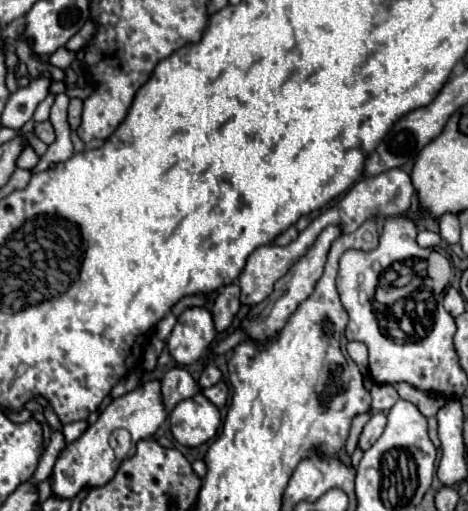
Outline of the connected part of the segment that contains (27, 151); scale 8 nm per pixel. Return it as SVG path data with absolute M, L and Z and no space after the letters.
M26 143L24 149L22 149L22 153L20 153L20 157L16 159L16 165L18 165L20 169L32 169L36 163L38 163L36 151L34 151L34 147L32 147L30 143Z

